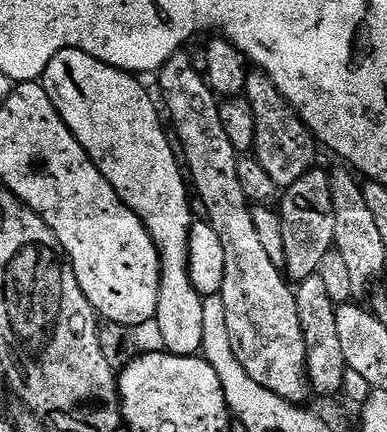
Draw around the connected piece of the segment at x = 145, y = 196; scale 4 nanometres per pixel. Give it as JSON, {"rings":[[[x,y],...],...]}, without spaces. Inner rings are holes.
{"rings":[[[62,47],[56,55],[52,55],[47,60],[47,66],[44,67],[41,76],[43,92],[55,106],[57,114],[77,137],[79,144],[85,148],[89,158],[94,161],[95,168],[119,192],[120,199],[143,220],[143,228],[151,235],[156,249],[159,250],[159,285],[153,308],[153,323],[157,328],[158,342],[159,339],[163,342],[162,350],[169,355],[198,356],[203,343],[202,300],[195,286],[191,284],[189,274],[189,246],[187,247],[187,242],[191,239],[191,207],[187,204],[189,187],[181,170],[176,148],[169,135],[167,140],[150,97],[143,92],[142,85],[135,79],[138,78],[134,74],[97,61],[89,53],[78,51],[76,47]]]}

